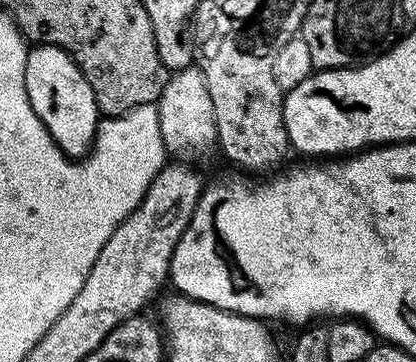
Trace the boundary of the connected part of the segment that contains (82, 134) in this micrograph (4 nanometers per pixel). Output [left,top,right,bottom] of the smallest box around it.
[25,45,99,160]

